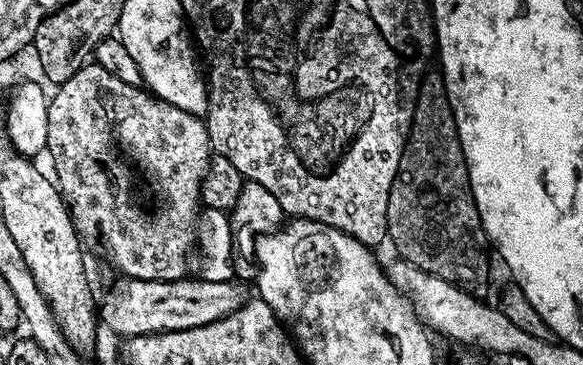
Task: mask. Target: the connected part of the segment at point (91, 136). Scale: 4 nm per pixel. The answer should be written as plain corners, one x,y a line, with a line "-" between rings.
91,63
91,65
82,66
53,97
51,94
47,109
47,143
45,150
47,156
50,155
54,165
53,174
57,189
61,190
64,187
64,173
76,173
76,181
80,181
80,185
84,185
84,189
88,189
88,193
92,193
92,197
96,197
96,201
108,201
108,209
112,209
112,217
116,217
116,229
120,229
120,233
84,233
84,229
80,229
80,221
72,221
72,223
81,242
87,248
92,247
100,251
118,269
117,272
132,278
171,283
176,283
178,279
199,272
202,258
200,226
198,227
200,205
202,209
200,191
206,175
209,176
212,158
211,141
203,120
194,120
193,114
183,113
178,107
166,104
165,101
149,92
147,88
124,83
118,79
118,75
112,75
106,68
97,63

